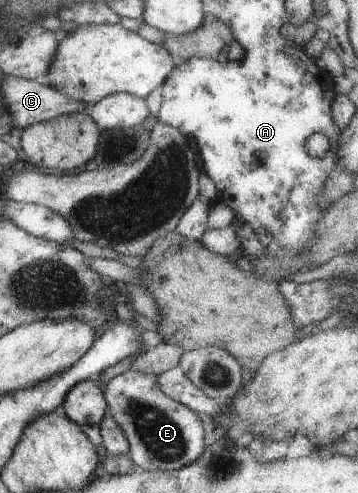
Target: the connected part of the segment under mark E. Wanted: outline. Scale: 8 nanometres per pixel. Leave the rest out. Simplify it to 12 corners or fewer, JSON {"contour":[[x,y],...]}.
{"contour":[[158,375],[102,387],[109,417],[143,470],[192,464],[209,436]]}

